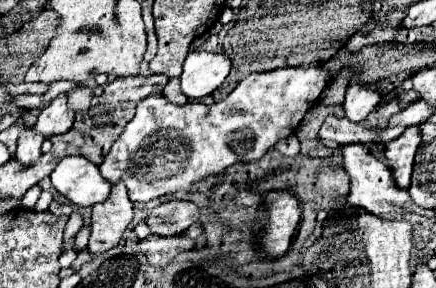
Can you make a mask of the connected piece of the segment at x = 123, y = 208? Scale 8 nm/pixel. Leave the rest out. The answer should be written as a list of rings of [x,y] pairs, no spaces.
[[[123,182],[113,184],[109,198],[103,204],[93,206],[89,252],[103,254],[119,244],[125,228],[133,220],[133,202],[129,200]]]

